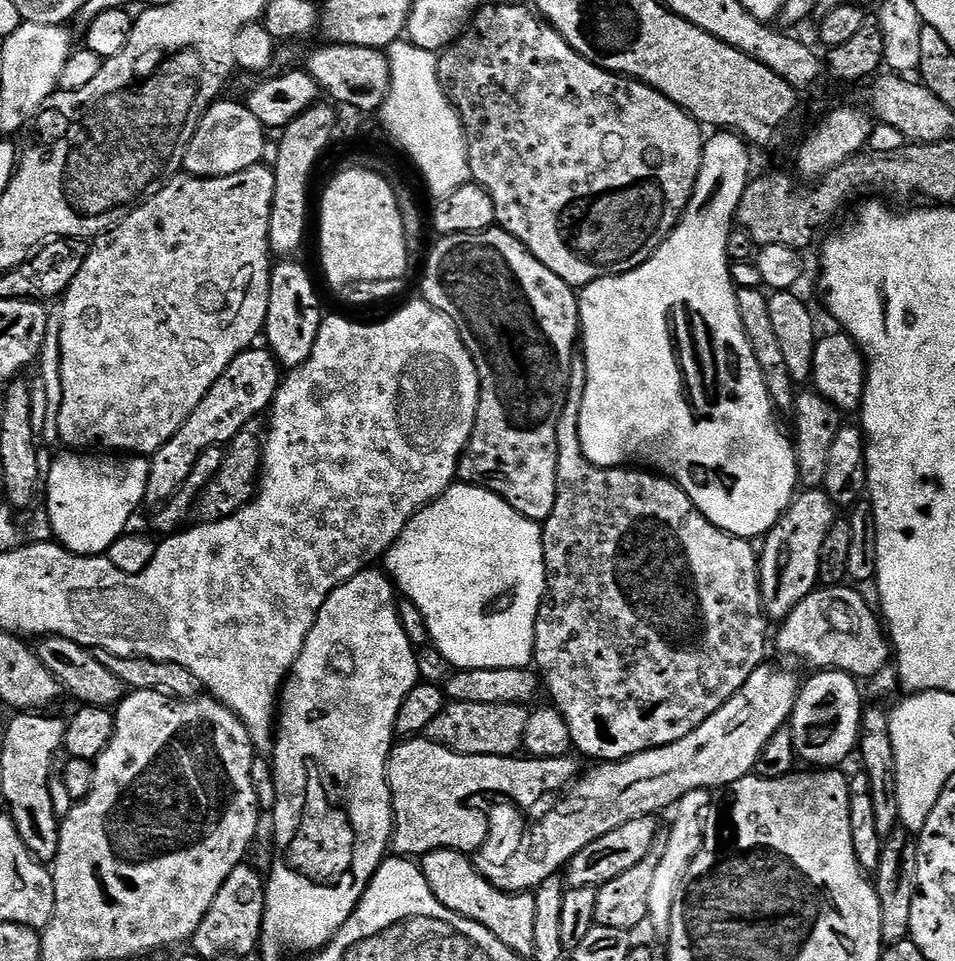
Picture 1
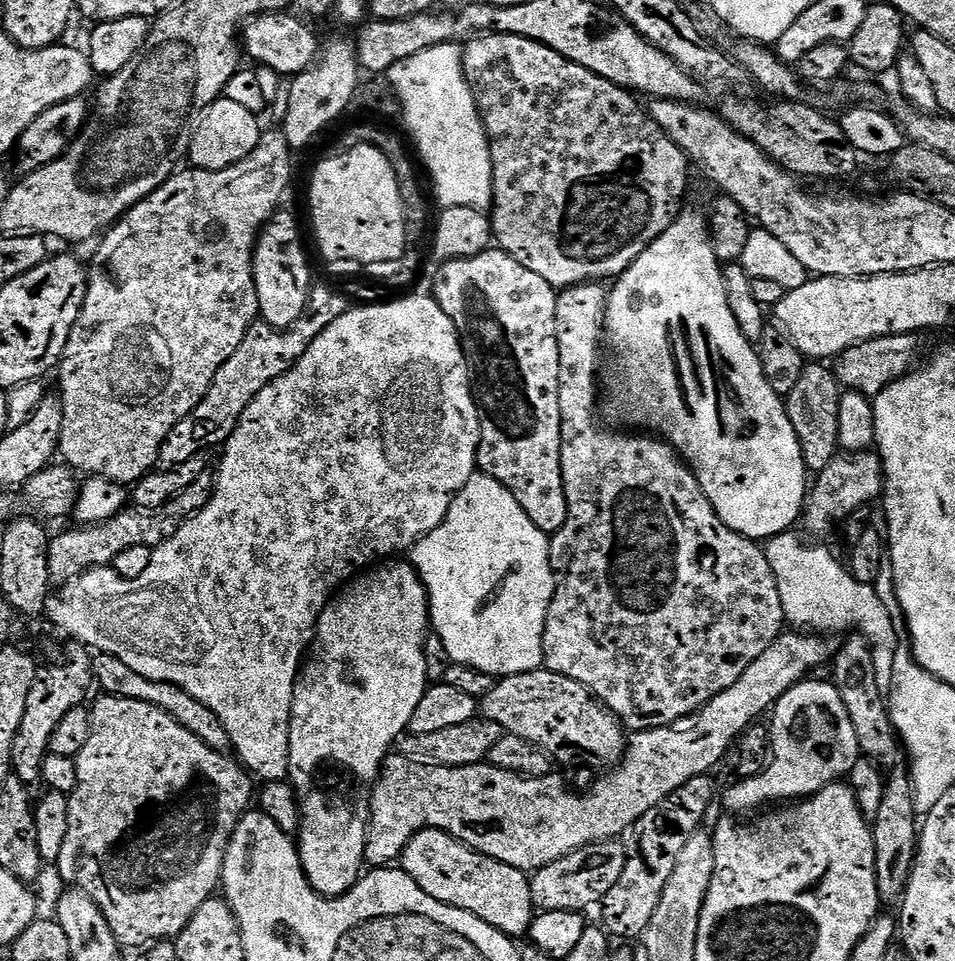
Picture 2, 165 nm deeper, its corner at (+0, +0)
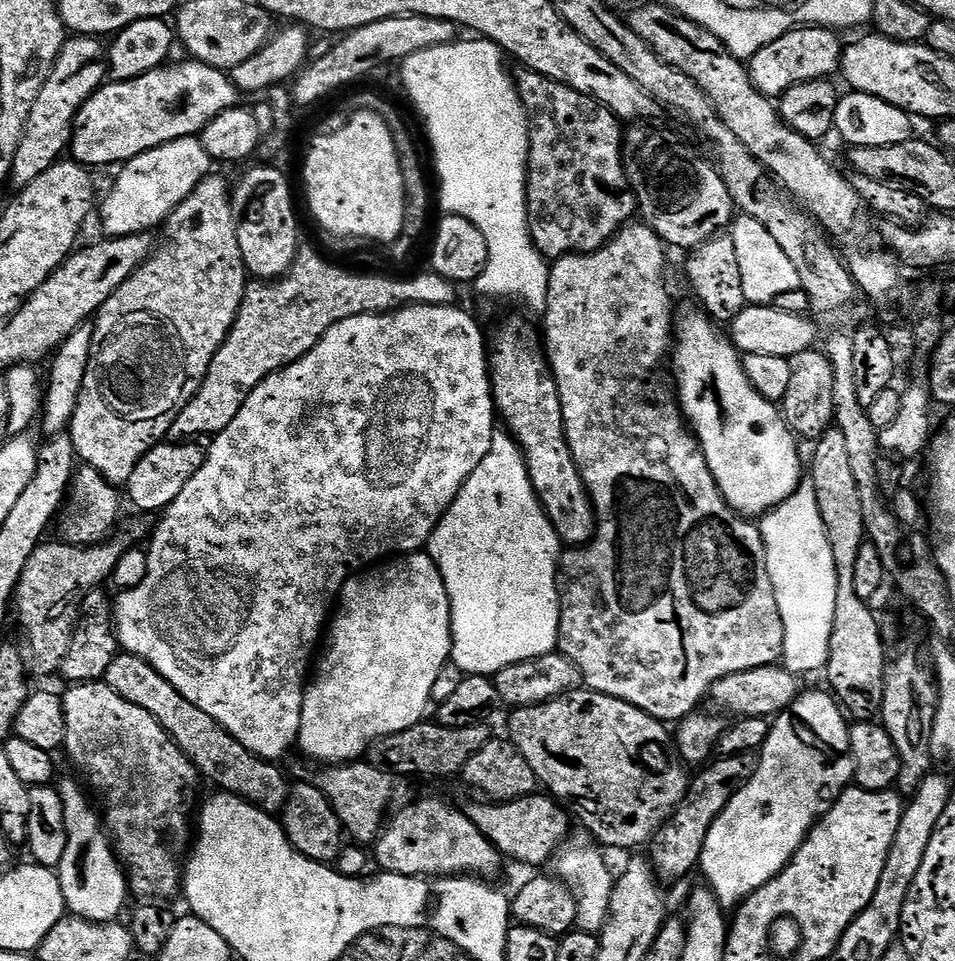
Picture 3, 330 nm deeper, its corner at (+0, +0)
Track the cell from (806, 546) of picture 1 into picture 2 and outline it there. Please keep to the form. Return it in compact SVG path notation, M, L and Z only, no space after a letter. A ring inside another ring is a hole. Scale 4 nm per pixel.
M856 452L838 454L826 470L817 473L815 484L811 485L809 494L802 508L802 525L816 540L823 540L832 529L836 529L854 510L871 505L883 495L884 468L879 453Z

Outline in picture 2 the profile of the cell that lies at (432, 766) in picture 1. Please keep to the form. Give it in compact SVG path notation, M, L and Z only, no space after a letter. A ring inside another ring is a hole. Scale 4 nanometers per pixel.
M804 630L785 631L768 647L766 654L762 654L762 658L758 658L758 662L751 664L746 674L742 674L742 678L734 682L734 686L722 690L722 694L715 696L699 712L691 712L689 716L667 724L664 728L632 732L623 760L609 771L612 772L609 776L602 777L589 792L584 792L581 796L571 792L567 782L559 774L525 778L487 762L451 768L445 764L421 762L411 756L389 755L372 786L365 861L372 864L373 869L387 868L403 857L404 848L412 841L414 833L423 828L437 828L498 862L506 862L506 866L514 866L531 874L542 866L550 866L550 862L558 862L558 858L566 858L566 854L582 846L623 837L627 828L628 831L635 829L646 810L658 806L658 802L674 794L674 790L686 786L690 778L711 773L711 768L727 754L728 747L731 744L733 747L738 738L744 735L744 731L763 717L760 715L764 711L765 715L777 700L805 679L807 672L822 667L824 663L827 665L834 648L824 640L827 639L823 635L809 634Z

